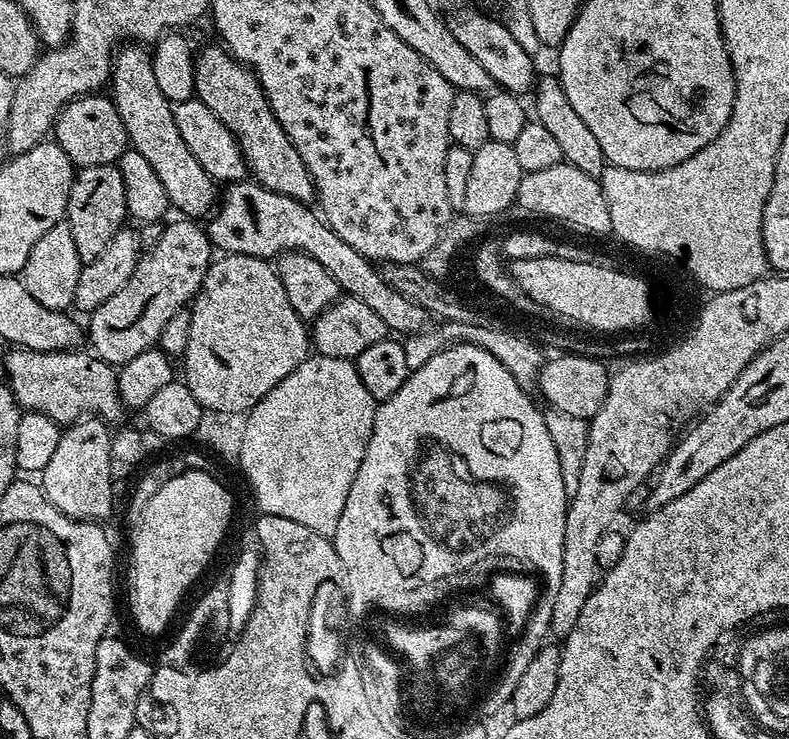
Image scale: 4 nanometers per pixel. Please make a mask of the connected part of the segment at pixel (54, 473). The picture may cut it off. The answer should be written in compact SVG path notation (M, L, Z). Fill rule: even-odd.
M92 414L67 425L60 433L60 441L54 455L44 467L44 493L60 510L76 520L104 522L112 512L114 477L110 462L110 446L114 432L107 427L111 428L103 419Z

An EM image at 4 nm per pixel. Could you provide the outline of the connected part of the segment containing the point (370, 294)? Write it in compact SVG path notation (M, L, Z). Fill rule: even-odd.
M248 178L229 183L225 188L228 189L225 192L223 189L218 207L211 213L207 221L209 224L206 224L209 240L221 253L261 258L276 258L281 254L310 256L322 262L322 266L326 266L326 270L334 274L347 295L358 298L358 302L366 302L366 306L370 306L370 310L374 310L374 314L378 314L378 318L386 322L389 333L403 334L409 338L424 332L423 328L430 321L428 311L418 302L400 294L394 286L388 285L383 280L379 267L358 254L354 246L346 246L346 242L338 238L338 234L315 207L286 194L263 188Z

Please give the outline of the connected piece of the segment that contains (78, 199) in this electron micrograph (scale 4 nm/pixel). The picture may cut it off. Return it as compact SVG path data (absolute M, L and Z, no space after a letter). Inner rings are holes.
M103 164L79 169L70 186L70 198L66 221L73 231L74 242L83 265L94 262L106 246L110 246L110 238L125 227L129 219L126 206L126 182L116 164Z

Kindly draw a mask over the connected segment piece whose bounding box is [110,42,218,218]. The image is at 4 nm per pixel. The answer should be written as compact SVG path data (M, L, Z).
M132 42L119 49L110 77L110 99L126 126L131 147L142 154L150 166L154 166L158 178L162 178L169 205L175 211L177 208L180 211L177 213L184 218L207 217L218 200L217 181L204 169L202 162L190 154L190 146L186 146L178 131L174 105L158 86L152 65L152 52L144 48L147 47L143 43Z

